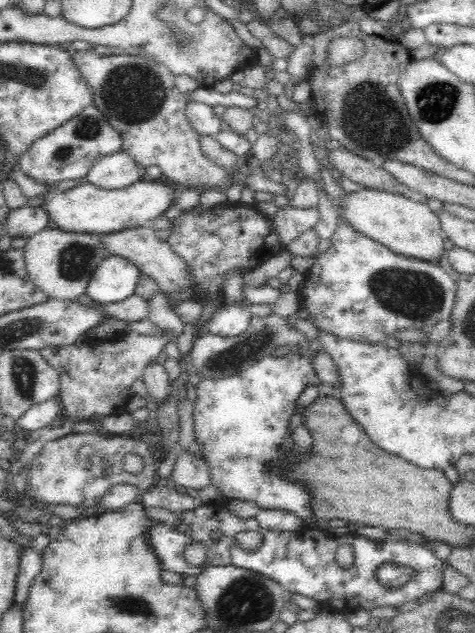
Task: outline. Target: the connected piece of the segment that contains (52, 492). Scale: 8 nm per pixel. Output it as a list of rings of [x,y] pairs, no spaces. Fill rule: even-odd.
[[[76,431],[63,438],[48,441],[42,451],[30,462],[31,468],[28,470],[28,490],[26,499],[36,502],[38,498],[42,498],[49,504],[72,504],[73,506],[93,506],[99,503],[99,500],[105,496],[105,493],[111,486],[129,482],[137,485],[139,492],[143,492],[159,481],[157,470],[156,455],[147,450],[147,444],[140,439],[135,440],[130,436],[110,435],[106,438],[101,436],[101,433],[83,432],[79,434]],[[127,454],[137,454],[144,460],[144,469],[139,473],[129,473],[123,465],[123,460]]]

